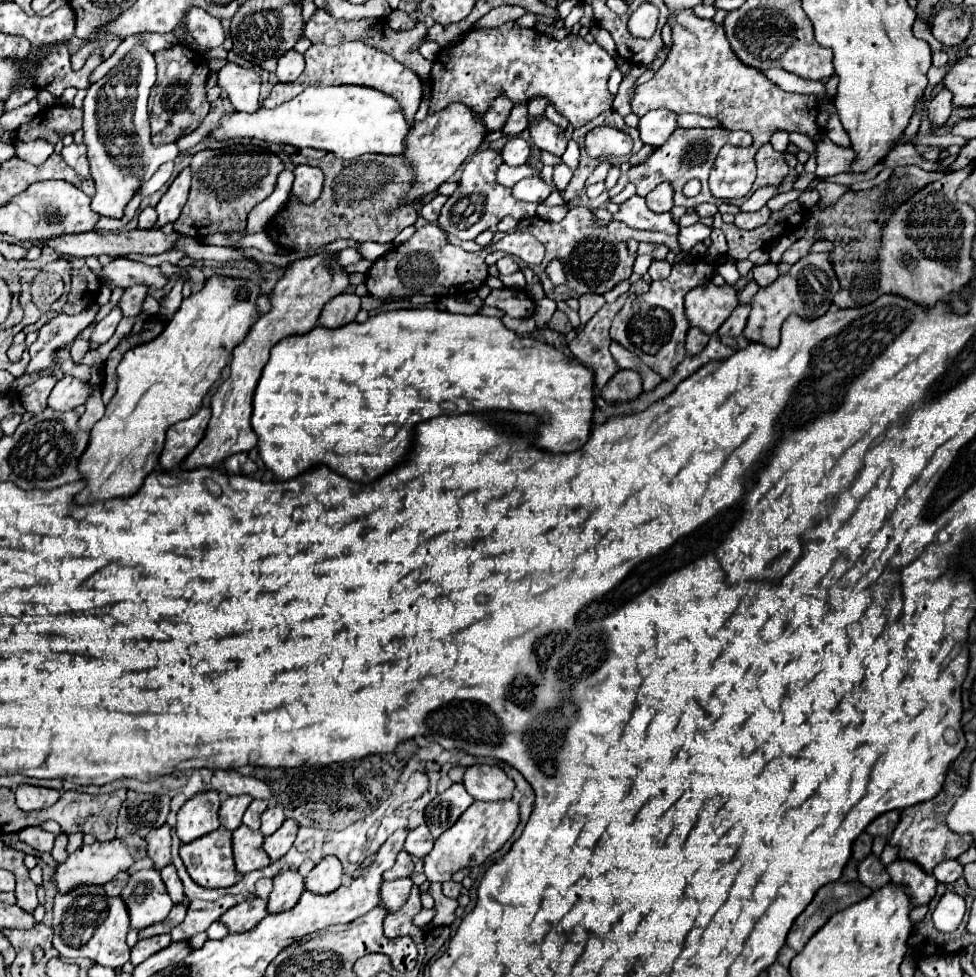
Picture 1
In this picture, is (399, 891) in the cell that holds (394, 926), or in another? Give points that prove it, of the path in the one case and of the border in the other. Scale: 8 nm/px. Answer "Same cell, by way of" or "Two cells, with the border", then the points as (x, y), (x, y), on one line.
Two cells, with the border (389, 913), (394, 913), (400, 910), (400, 908), (404, 906), (404, 904), (406, 904), (406, 902), (408, 901), (412, 888), (415, 887)

